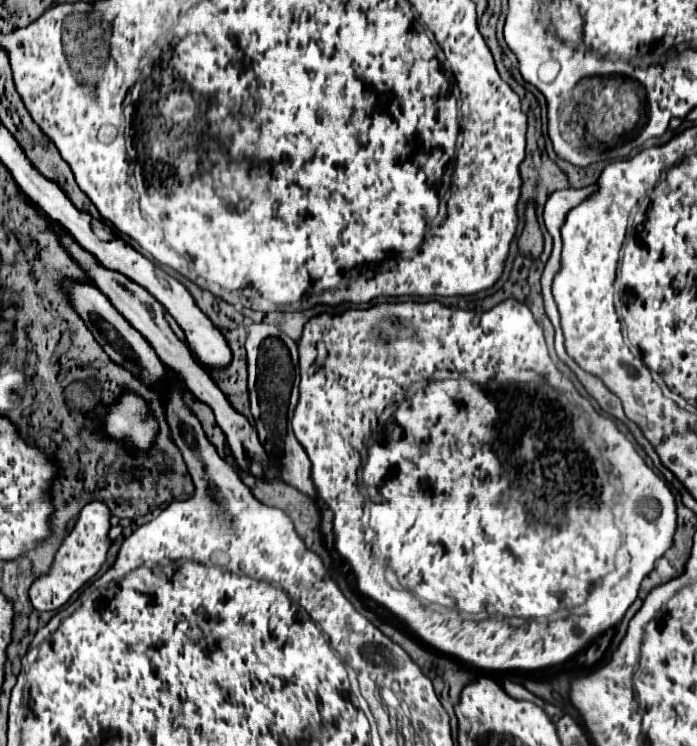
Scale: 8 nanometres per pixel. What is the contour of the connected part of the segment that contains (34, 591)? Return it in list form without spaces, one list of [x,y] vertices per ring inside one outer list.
[[[98,501],[88,503],[82,509],[74,529],[70,531],[70,535],[64,539],[62,547],[58,549],[52,569],[32,583],[30,601],[34,609],[38,611],[60,609],[72,597],[74,591],[78,591],[86,581],[90,581],[100,571],[112,547],[108,531],[110,531],[110,509],[106,507],[106,503],[98,503]]]

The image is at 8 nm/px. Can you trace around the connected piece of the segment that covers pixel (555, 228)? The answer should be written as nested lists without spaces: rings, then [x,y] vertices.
[[[590,185],[590,187],[584,187],[584,189],[560,189],[560,191],[554,191],[548,201],[546,201],[546,207],[544,207],[544,225],[548,229],[548,233],[552,235],[554,239],[554,249],[552,249],[552,255],[550,257],[558,257],[560,259],[560,249],[562,249],[562,241],[560,241],[560,227],[566,219],[566,213],[580,205],[592,191],[596,189],[596,185]]]

